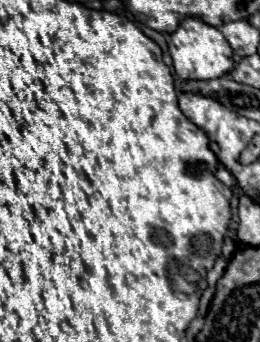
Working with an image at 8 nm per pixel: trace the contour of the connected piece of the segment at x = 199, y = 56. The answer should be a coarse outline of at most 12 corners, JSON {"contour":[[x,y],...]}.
{"contour":[[184,18],[168,50],[182,80],[234,68],[222,32]]}

